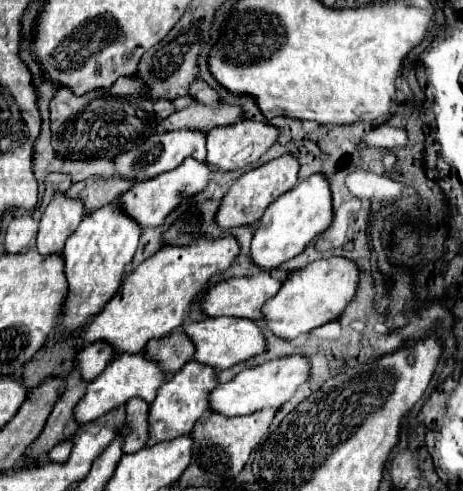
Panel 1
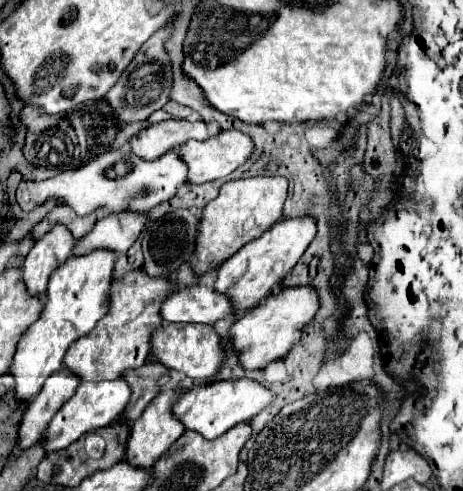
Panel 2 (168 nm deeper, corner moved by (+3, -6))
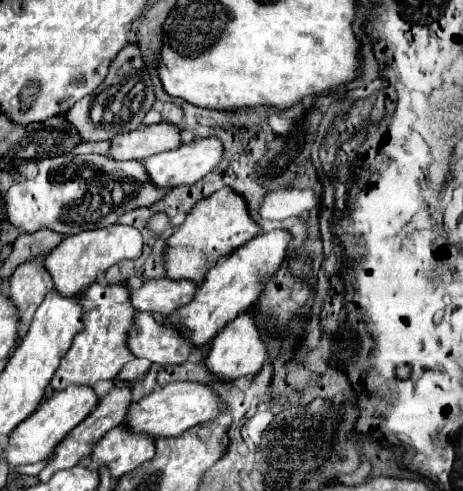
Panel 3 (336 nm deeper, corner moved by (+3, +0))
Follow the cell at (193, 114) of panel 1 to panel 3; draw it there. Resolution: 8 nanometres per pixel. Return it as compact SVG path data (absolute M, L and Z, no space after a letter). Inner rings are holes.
M166 122L140 126L128 134L118 134L110 142L112 160L146 160L148 156L168 152L180 146L180 130Z

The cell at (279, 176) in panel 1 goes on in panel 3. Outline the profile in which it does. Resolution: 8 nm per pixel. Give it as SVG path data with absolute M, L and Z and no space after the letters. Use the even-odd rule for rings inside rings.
M218 190L210 198L200 200L186 220L166 238L162 250L162 264L166 276L172 280L190 280L194 284L202 284L206 280L206 272L218 264L222 256L230 256L242 244L252 240L258 234L258 224L252 222L246 202L234 190Z

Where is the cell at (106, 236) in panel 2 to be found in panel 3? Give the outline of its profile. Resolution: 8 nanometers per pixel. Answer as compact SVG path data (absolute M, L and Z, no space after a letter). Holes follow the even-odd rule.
M108 226L102 230L88 230L80 232L76 236L66 236L44 260L44 268L54 280L54 290L60 292L60 296L72 298L80 294L84 288L88 288L100 272L106 272L112 264L126 260L126 258L138 258L142 254L142 236L132 226Z

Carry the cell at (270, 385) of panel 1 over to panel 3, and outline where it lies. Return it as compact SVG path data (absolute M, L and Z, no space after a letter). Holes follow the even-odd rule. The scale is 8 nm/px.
M172 382L166 384L148 396L140 398L138 402L130 402L126 410L124 424L128 426L130 432L136 434L148 434L154 438L170 438L170 436L180 436L188 428L214 420L216 416L224 414L224 402L204 384L194 384L194 382Z

